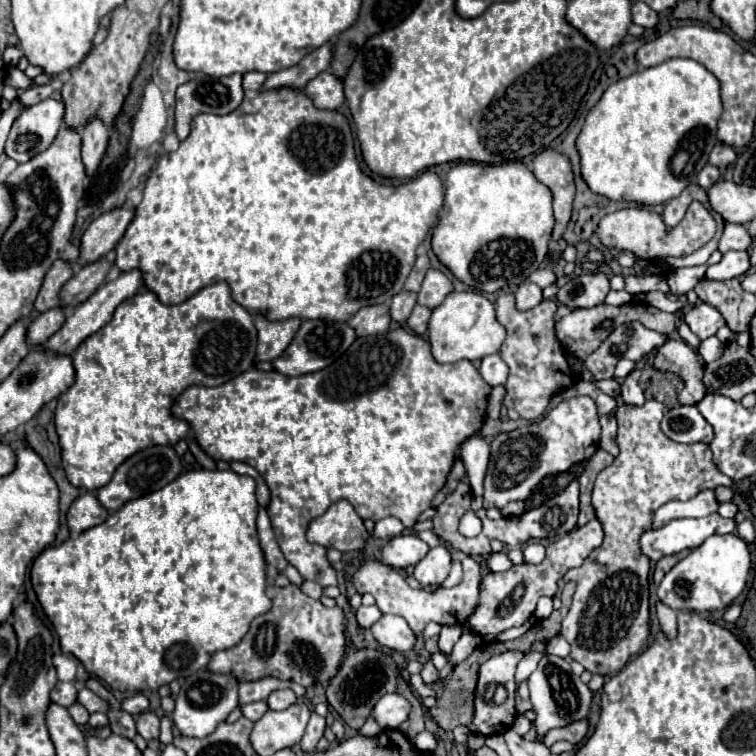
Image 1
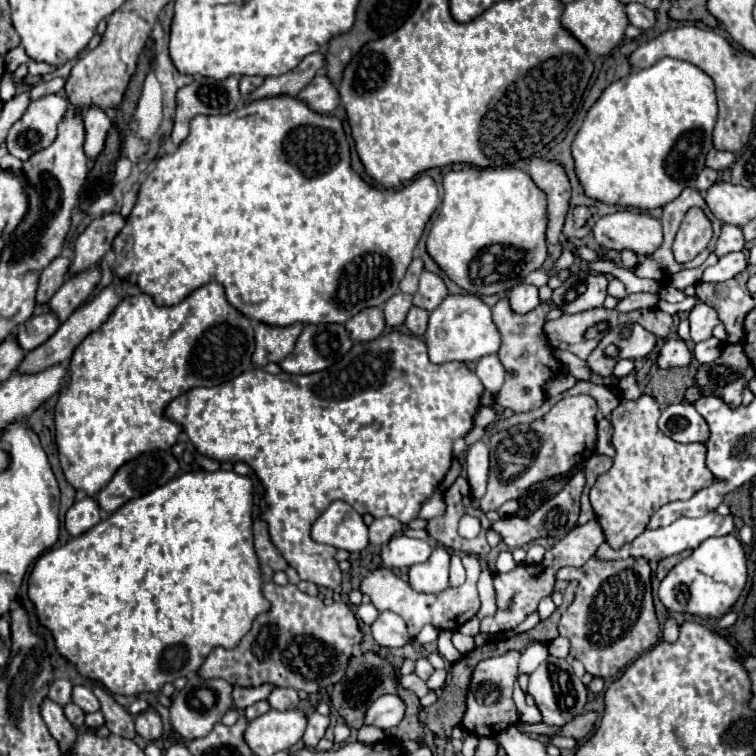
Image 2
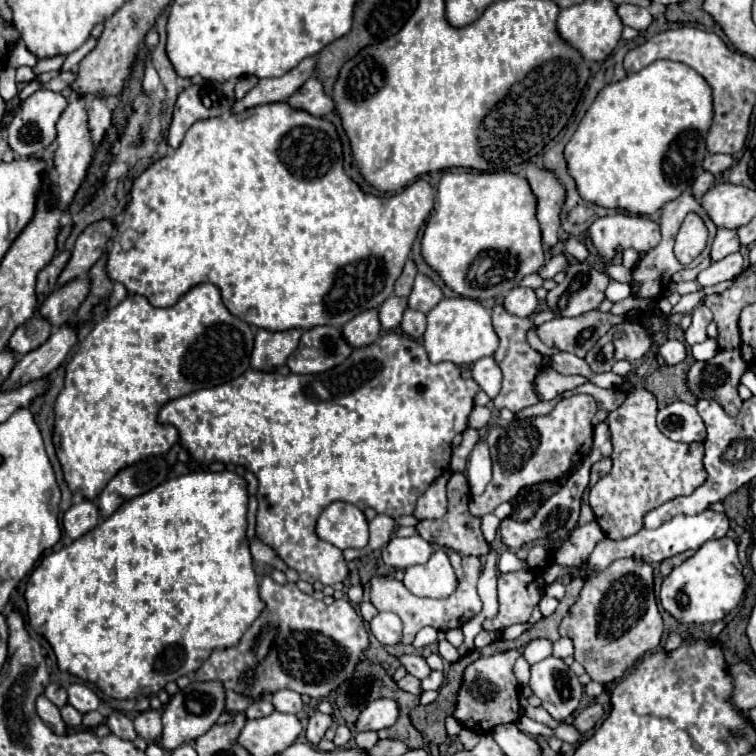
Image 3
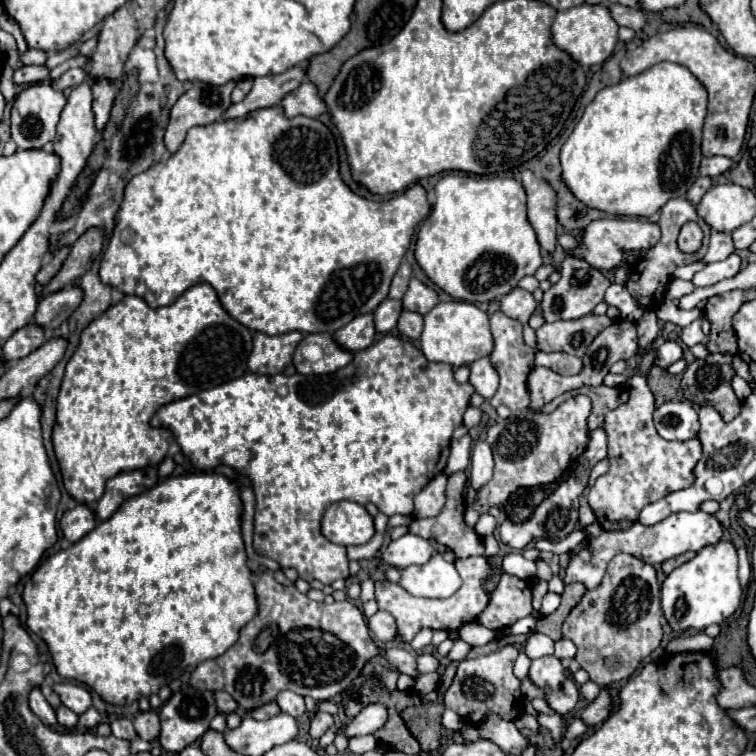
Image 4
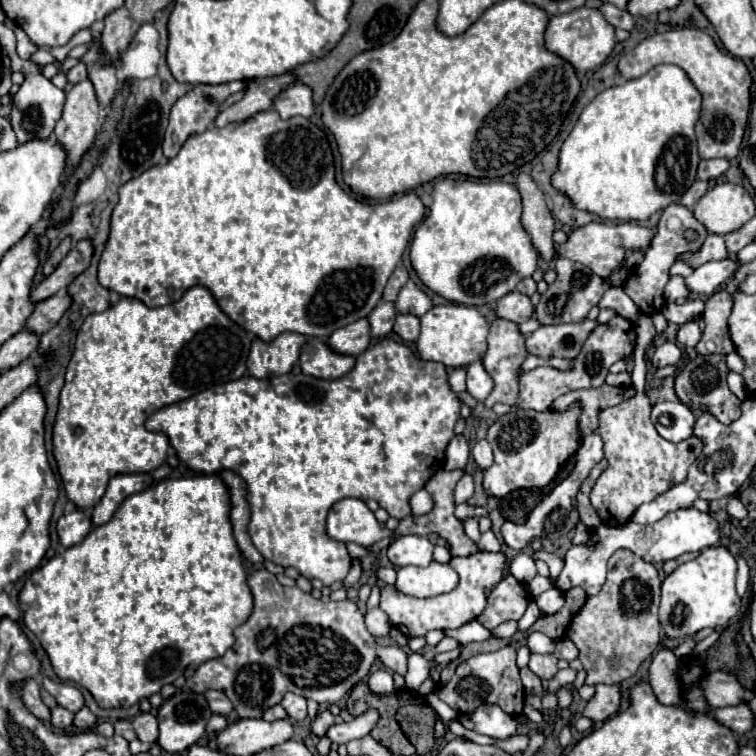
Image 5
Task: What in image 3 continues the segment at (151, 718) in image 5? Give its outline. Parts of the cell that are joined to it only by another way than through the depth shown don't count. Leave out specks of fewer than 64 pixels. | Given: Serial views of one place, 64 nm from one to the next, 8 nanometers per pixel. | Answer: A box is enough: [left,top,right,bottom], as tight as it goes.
[134,710,162,742]

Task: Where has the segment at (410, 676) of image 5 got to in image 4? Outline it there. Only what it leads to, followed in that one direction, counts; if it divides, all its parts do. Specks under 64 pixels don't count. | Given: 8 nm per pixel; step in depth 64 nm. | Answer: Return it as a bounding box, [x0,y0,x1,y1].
[416,654,438,675]

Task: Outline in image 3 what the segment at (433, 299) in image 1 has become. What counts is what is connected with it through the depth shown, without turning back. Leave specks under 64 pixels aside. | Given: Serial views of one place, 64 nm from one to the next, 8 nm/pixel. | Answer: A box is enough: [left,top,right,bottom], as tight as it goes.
[408,274,442,312]

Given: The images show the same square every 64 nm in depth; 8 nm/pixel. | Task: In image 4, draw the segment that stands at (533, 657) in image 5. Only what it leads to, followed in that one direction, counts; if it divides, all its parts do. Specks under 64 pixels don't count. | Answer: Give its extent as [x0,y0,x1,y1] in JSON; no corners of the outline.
[530,656,578,714]

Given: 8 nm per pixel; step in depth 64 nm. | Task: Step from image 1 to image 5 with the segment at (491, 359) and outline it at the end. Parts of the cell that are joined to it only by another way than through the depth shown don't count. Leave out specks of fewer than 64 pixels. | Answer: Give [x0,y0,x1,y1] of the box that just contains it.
[466,362,492,402]

